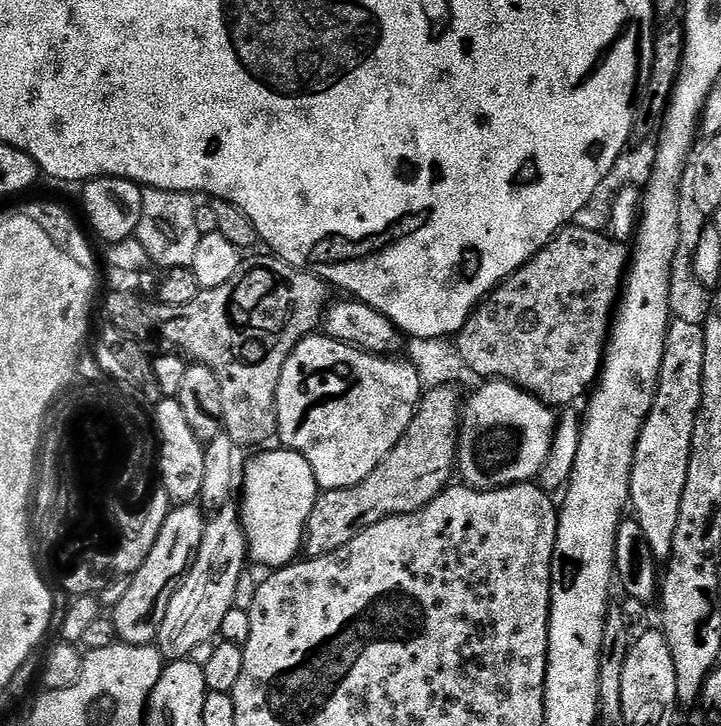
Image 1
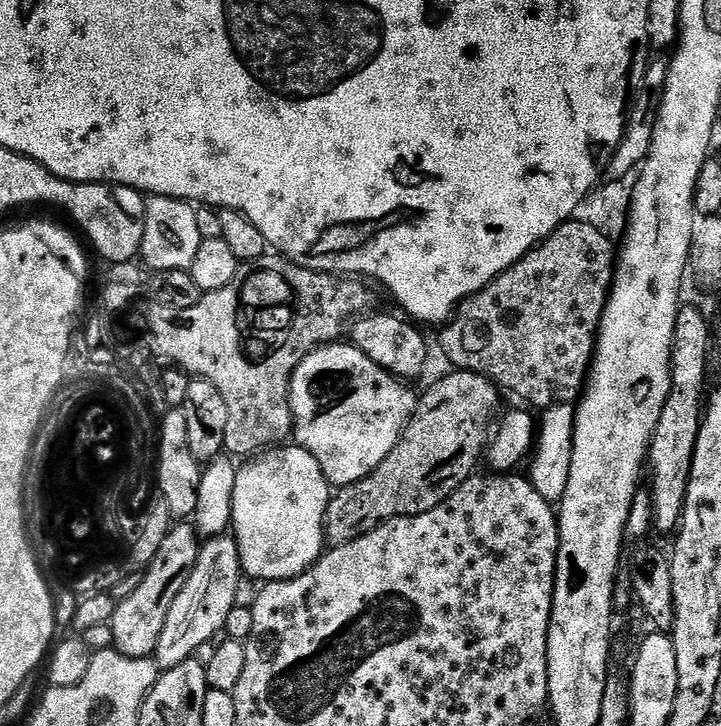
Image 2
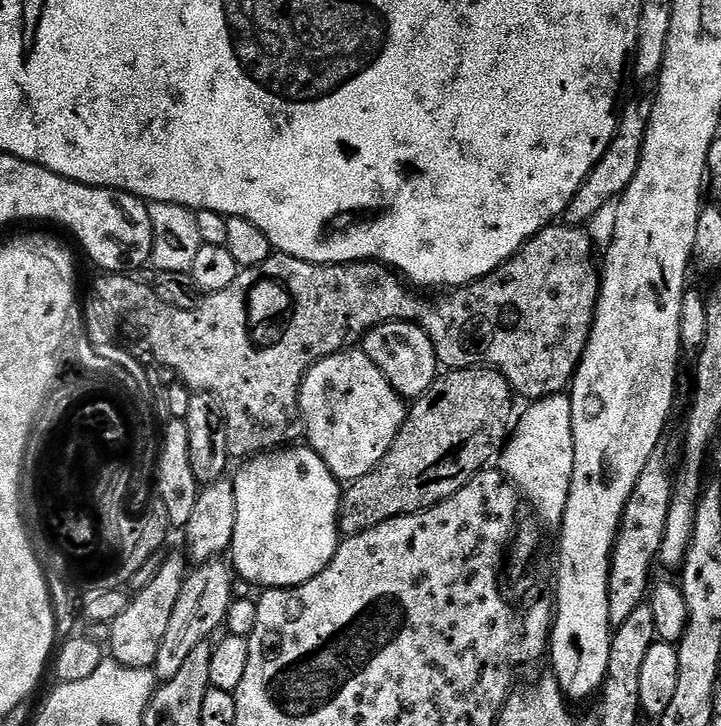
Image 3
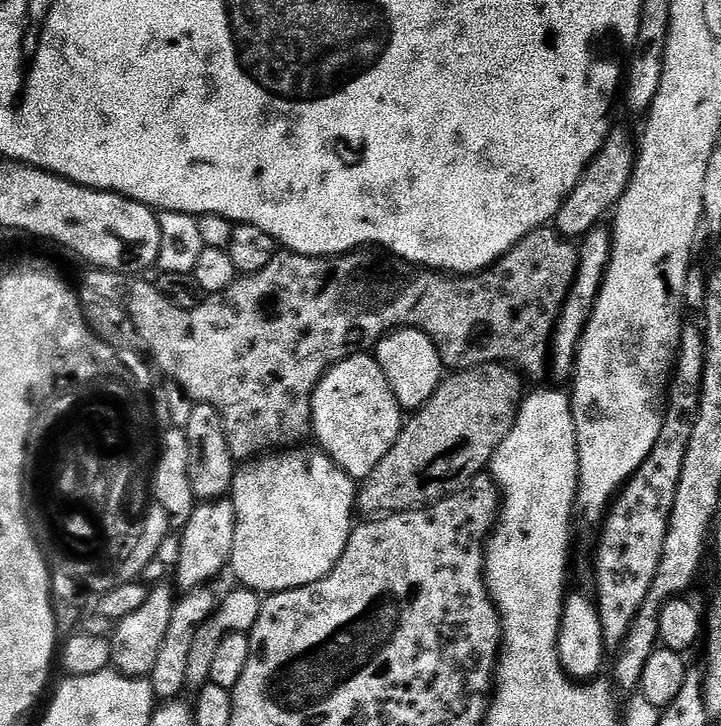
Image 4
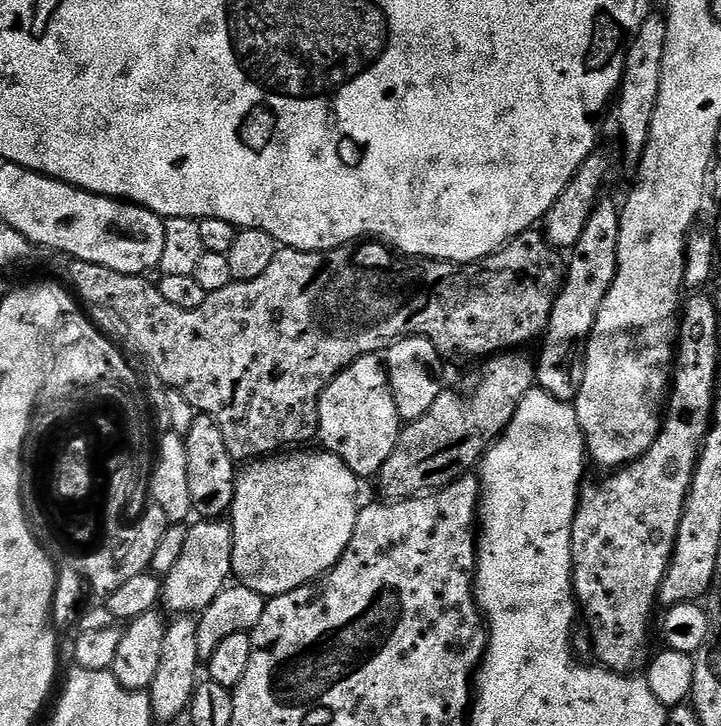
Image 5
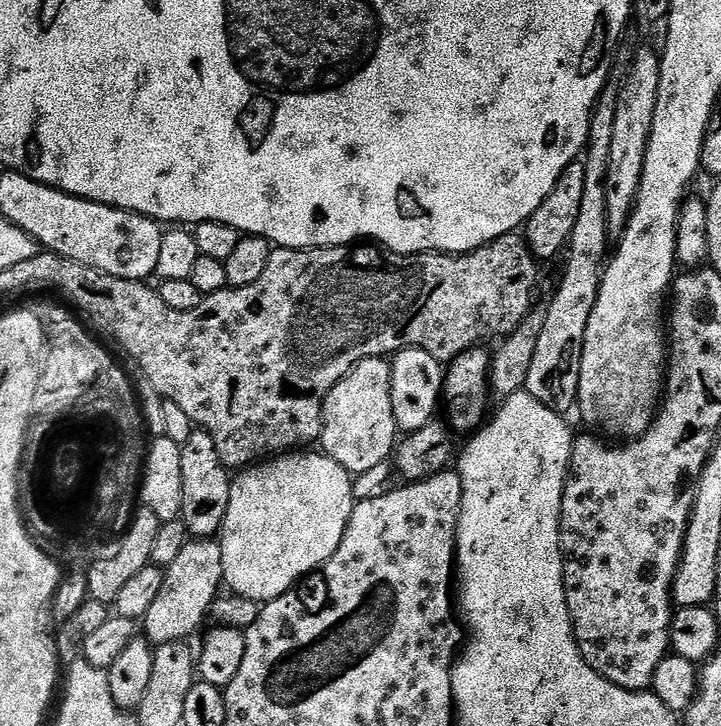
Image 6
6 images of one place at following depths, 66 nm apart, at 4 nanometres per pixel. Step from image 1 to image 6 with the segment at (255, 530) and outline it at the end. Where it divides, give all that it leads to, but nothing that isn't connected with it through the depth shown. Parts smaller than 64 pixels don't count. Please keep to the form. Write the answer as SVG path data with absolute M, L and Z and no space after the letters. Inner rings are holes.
M293 450L243 469L233 479L230 506L226 506L224 527L218 536L227 591L267 602L286 594L309 572L323 566L338 550L338 542L342 542L342 534L350 522L354 503L352 481L347 470L320 450Z

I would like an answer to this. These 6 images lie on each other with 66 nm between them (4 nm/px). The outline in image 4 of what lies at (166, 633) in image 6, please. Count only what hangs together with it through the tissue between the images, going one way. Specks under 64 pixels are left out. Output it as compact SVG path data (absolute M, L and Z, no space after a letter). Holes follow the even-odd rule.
M221 498L197 503L194 514L190 514L190 522L186 522L186 526L178 532L181 553L174 567L175 587L181 593L187 594L196 591L197 588L211 585L213 583L211 580L232 563L235 533L236 511L231 499Z

